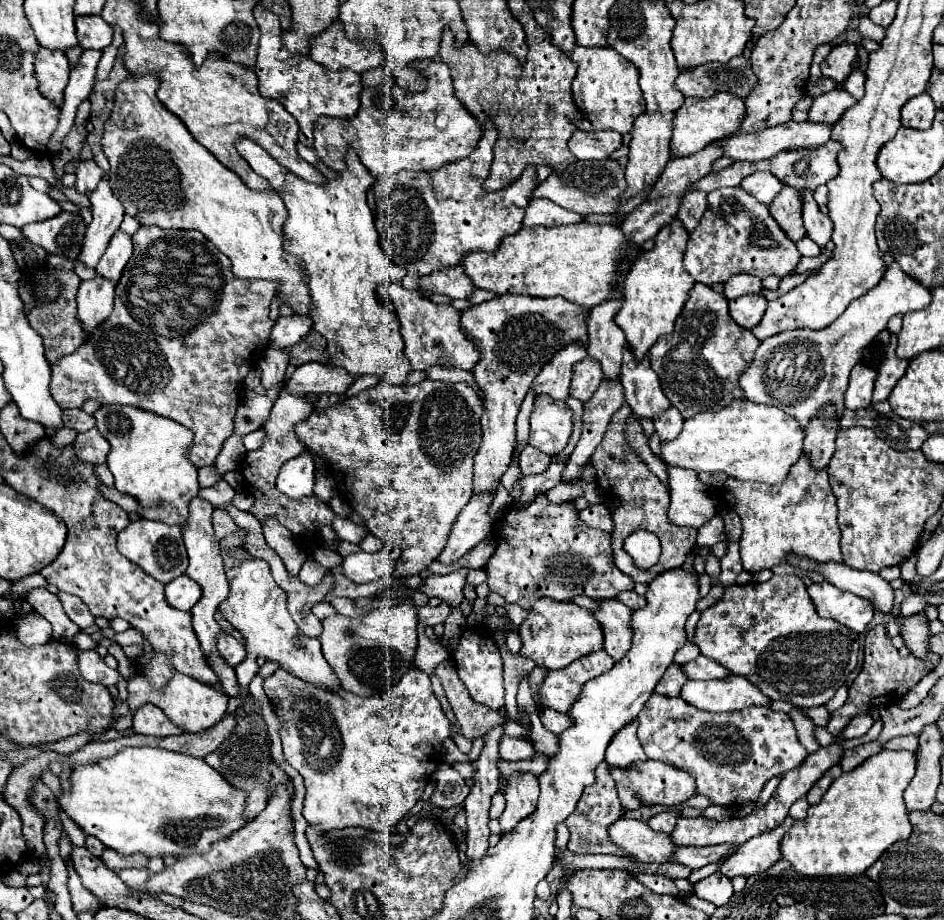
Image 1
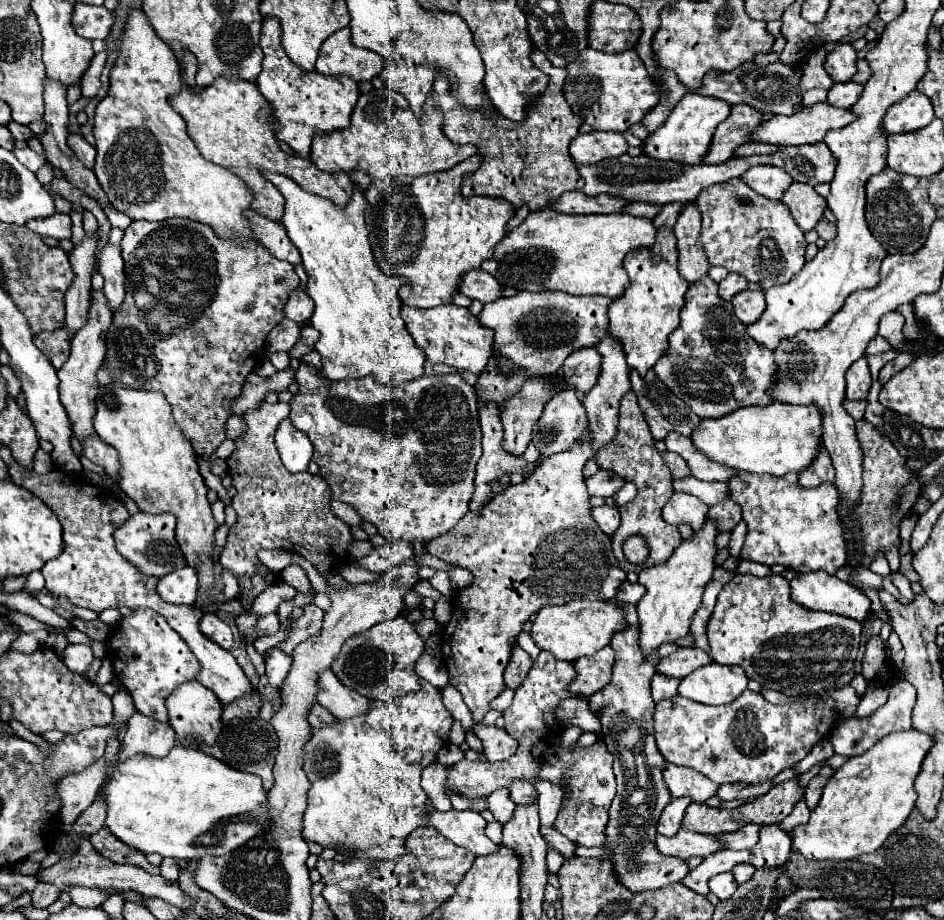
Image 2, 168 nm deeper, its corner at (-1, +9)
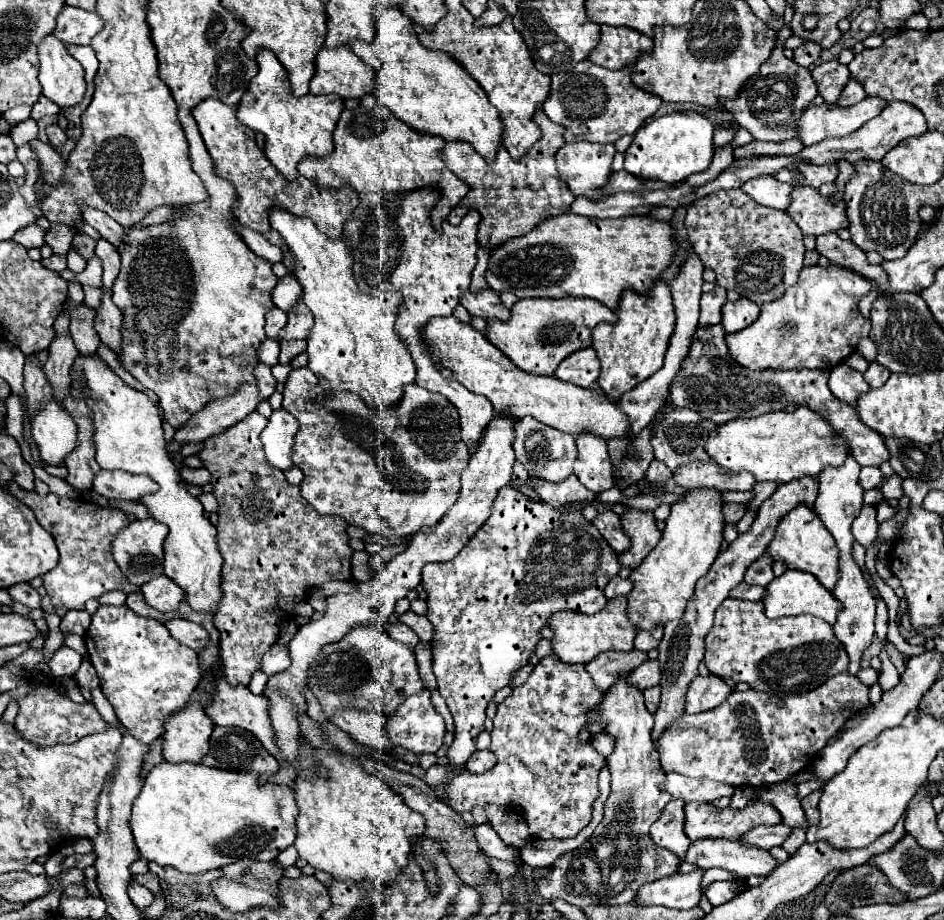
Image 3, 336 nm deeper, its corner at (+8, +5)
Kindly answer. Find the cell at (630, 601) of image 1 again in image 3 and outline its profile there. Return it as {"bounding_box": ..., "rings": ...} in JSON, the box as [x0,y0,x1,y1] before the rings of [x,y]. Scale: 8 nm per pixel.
{"bounding_box":[605,575,633,599],"rings":[[[615,575],[613,579],[609,579],[607,587],[605,587],[605,597],[607,599],[613,599],[617,595],[627,595],[633,587],[633,581],[631,579],[621,579],[619,575]]]}

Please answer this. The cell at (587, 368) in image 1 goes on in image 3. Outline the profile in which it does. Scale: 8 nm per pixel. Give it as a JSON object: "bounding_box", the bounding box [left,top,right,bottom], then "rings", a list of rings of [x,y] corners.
{"bounding_box":[555,347,599,387],"rings":[[[589,347],[589,349],[571,353],[569,357],[565,357],[565,361],[559,363],[555,377],[561,381],[579,385],[579,387],[593,385],[599,377],[599,359],[597,359],[595,351]]]}

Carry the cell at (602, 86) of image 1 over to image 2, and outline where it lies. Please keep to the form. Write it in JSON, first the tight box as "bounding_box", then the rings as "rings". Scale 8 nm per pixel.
{"bounding_box":[564,47,658,133],"rings":[[[586,47],[582,55],[570,63],[564,83],[564,97],[572,111],[584,119],[580,133],[588,131],[618,131],[624,133],[630,125],[640,123],[644,113],[658,105],[658,87],[642,65],[634,49],[620,53],[602,53]]]}

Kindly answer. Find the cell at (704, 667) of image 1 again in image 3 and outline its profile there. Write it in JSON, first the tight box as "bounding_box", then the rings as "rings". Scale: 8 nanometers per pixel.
{"bounding_box":[629,661,661,691],"rings":[[[647,661],[629,673],[629,683],[641,687],[641,691],[645,691],[647,687],[659,685],[659,681],[661,681],[661,671],[657,661]]]}

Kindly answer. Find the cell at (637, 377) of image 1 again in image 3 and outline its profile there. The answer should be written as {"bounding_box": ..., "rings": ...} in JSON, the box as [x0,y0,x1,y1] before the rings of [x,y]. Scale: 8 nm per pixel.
{"bounding_box":[653,409,719,471],"rings":[[[661,409],[655,419],[655,433],[653,433],[653,449],[655,459],[665,463],[671,471],[675,471],[681,465],[689,465],[693,461],[711,461],[711,457],[705,453],[705,441],[709,439],[709,433],[719,427],[715,423],[709,423],[703,415],[699,415],[693,409]]]}

